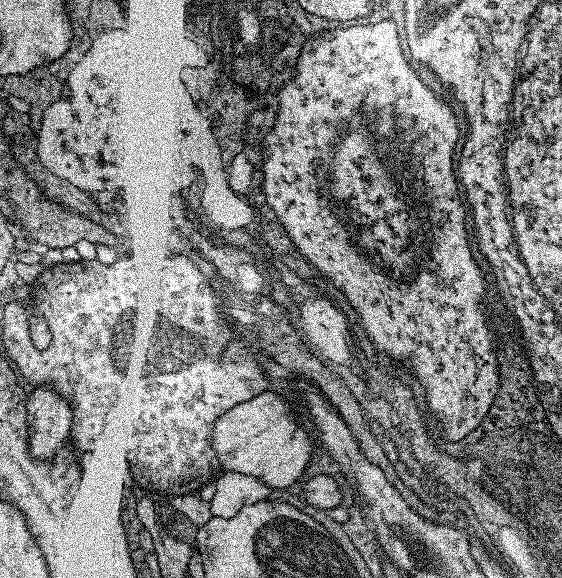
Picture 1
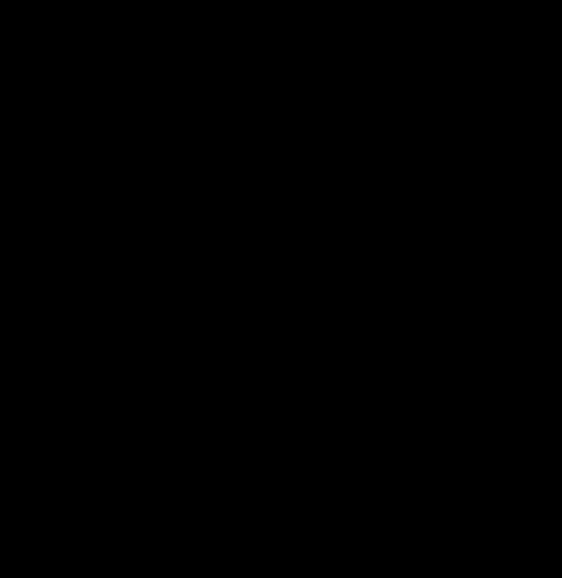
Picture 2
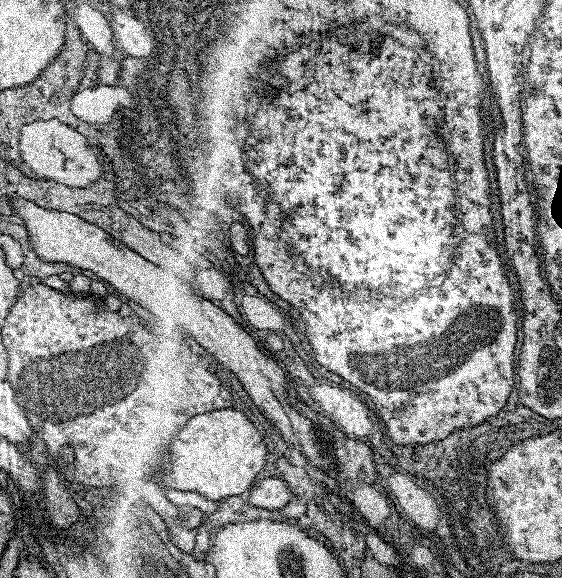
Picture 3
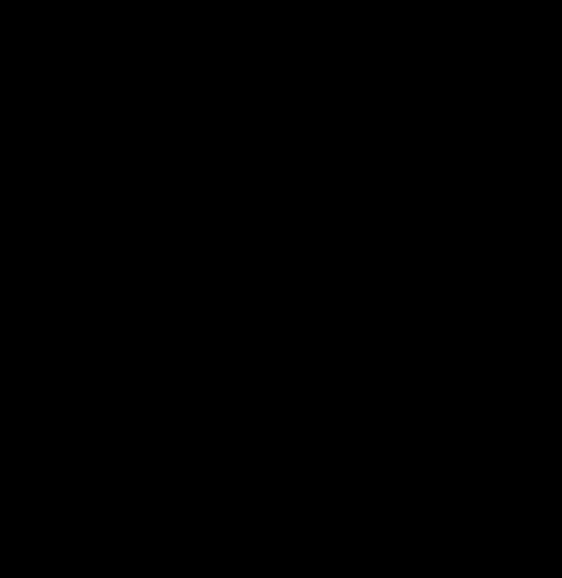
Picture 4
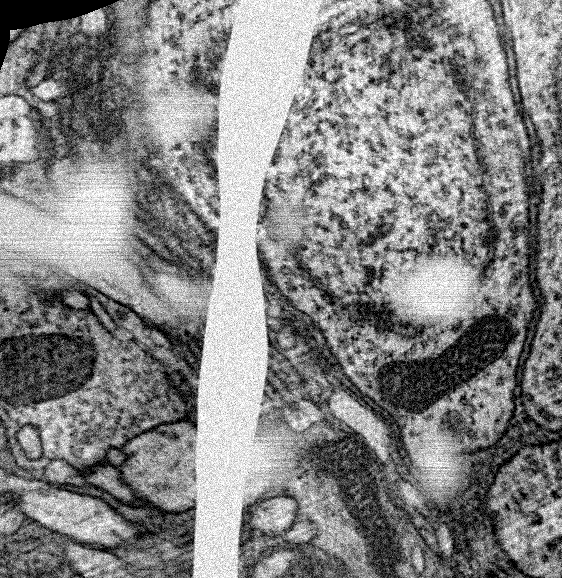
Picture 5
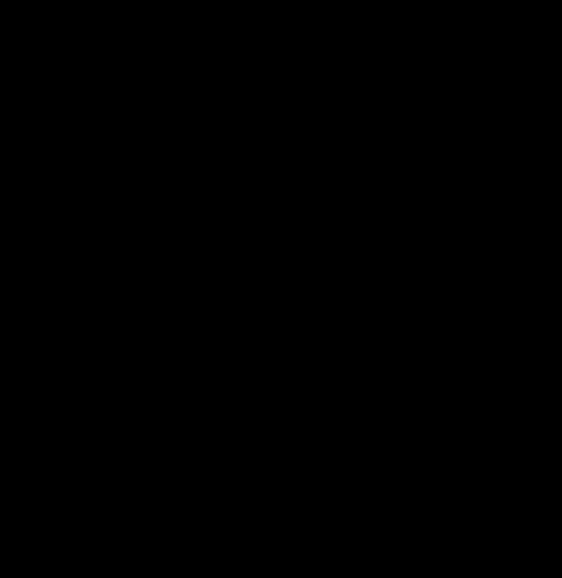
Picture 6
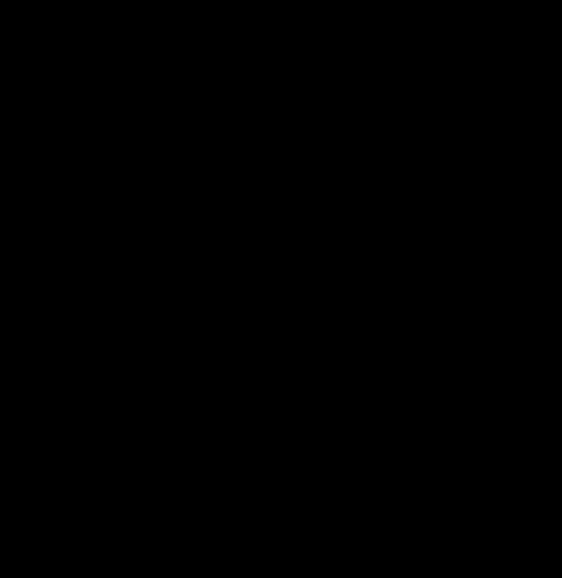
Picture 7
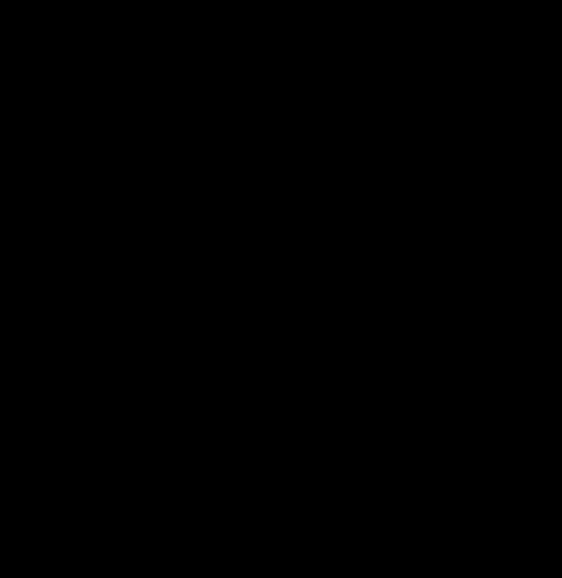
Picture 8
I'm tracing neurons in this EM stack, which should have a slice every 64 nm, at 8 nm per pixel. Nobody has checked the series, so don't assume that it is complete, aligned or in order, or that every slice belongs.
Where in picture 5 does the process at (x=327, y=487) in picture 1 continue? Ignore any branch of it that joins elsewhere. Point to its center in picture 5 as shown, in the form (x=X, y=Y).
(x=277, y=515)

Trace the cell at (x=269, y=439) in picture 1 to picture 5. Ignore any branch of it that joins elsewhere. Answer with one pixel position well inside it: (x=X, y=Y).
(x=175, y=468)

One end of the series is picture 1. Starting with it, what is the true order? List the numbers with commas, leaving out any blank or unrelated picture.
1, 3, 5

